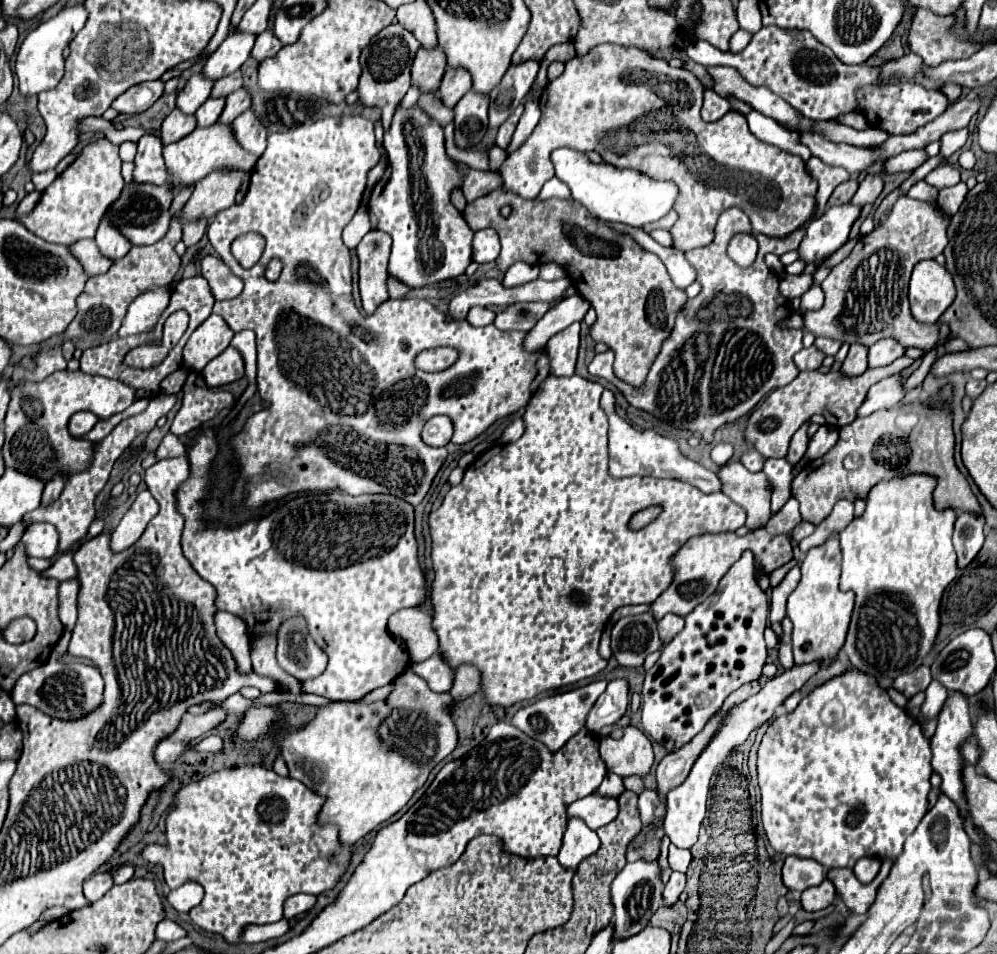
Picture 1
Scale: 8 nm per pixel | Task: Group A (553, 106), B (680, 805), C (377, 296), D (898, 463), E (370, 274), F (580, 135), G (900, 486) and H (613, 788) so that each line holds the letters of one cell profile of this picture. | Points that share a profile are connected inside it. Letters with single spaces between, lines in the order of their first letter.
A F
B
C E
D
G
H

